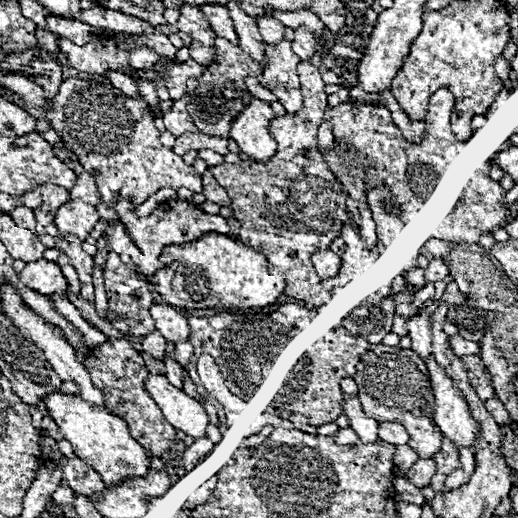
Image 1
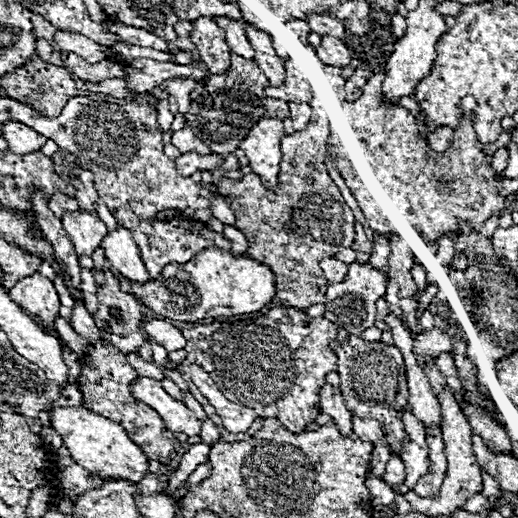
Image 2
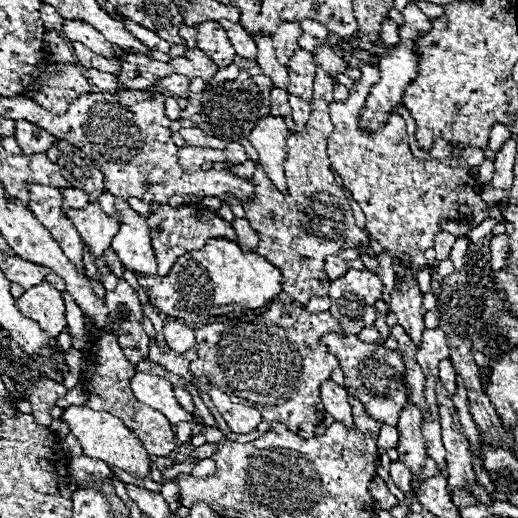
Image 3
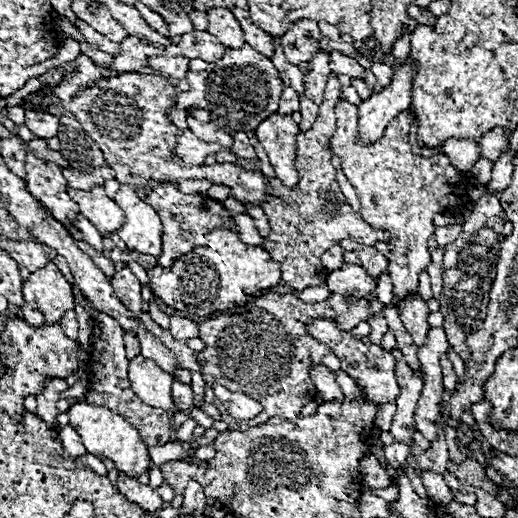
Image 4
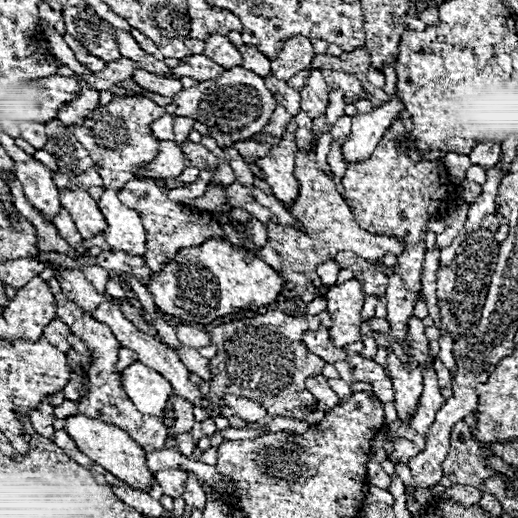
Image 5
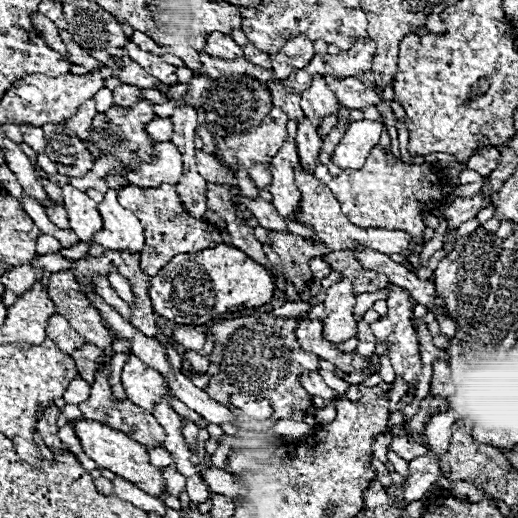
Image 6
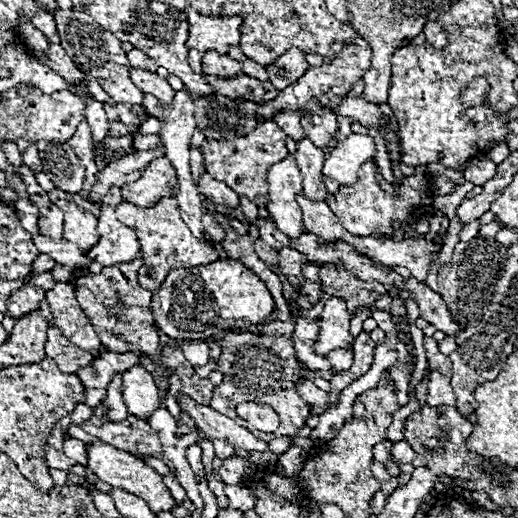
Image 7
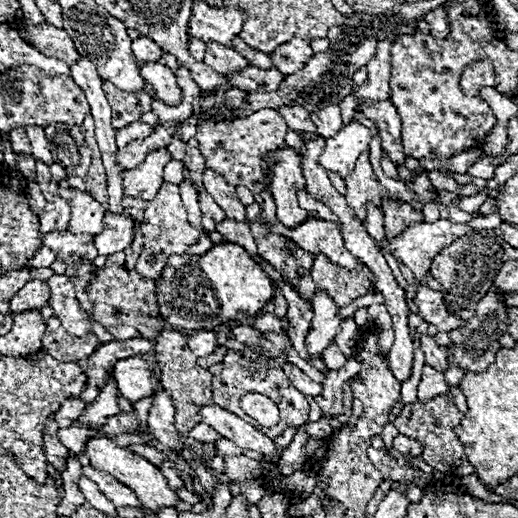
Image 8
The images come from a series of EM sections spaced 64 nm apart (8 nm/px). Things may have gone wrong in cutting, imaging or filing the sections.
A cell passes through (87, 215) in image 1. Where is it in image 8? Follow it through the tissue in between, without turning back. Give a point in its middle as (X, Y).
(86, 215)

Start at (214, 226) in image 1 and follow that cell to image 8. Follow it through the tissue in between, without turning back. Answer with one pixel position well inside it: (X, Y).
(164, 222)

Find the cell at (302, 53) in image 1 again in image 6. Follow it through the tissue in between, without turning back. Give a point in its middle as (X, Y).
(352, 93)

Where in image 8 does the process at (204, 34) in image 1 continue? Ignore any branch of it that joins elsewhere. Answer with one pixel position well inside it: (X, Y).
(226, 61)

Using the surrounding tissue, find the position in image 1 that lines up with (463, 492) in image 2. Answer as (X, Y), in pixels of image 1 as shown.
(491, 491)

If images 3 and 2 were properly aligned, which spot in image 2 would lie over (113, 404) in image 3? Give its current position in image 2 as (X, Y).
(108, 406)

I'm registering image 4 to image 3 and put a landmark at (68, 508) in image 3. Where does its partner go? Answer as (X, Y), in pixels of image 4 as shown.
(64, 508)

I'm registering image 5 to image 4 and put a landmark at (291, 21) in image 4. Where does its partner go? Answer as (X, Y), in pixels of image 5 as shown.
(282, 36)

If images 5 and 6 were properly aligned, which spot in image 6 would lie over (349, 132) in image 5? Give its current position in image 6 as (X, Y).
(348, 133)

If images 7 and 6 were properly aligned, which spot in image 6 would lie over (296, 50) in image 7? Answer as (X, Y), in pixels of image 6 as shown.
(301, 39)

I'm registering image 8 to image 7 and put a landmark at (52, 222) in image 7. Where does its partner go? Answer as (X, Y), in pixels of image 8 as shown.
(62, 212)

